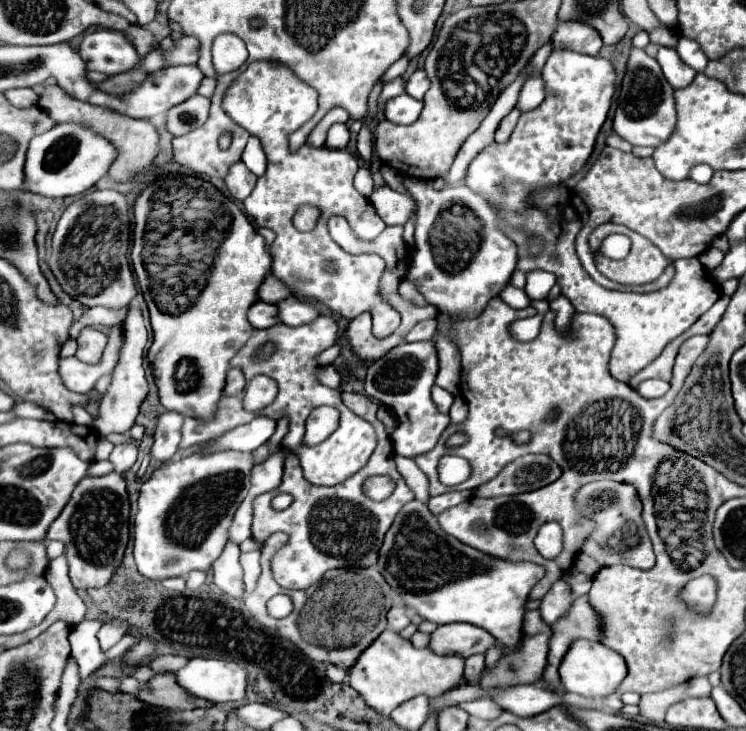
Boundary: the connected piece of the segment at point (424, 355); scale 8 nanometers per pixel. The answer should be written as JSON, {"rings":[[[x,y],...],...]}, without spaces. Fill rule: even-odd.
{"rings":[[[415,342],[415,344],[399,344],[389,350],[383,358],[371,362],[365,376],[365,390],[371,398],[385,404],[393,414],[397,414],[397,428],[391,434],[395,454],[415,458],[419,454],[429,452],[441,432],[451,422],[449,416],[439,414],[435,402],[431,400],[431,386],[435,384],[435,376],[439,370],[437,350],[433,342]]]}

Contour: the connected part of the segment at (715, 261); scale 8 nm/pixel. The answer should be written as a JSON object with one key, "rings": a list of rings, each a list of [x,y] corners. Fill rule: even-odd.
{"rings":[[[711,246],[707,252],[703,252],[703,254],[699,256],[699,260],[705,264],[707,270],[717,268],[717,266],[723,262],[723,258],[725,258],[725,254],[723,254],[719,248],[713,248],[713,246]]]}

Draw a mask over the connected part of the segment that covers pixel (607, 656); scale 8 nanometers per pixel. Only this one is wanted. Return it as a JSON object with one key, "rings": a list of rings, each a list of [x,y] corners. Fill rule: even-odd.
{"rings":[[[575,640],[561,660],[559,676],[561,676],[561,688],[565,692],[581,694],[587,698],[603,698],[603,696],[609,696],[615,692],[615,688],[627,676],[627,666],[615,650],[609,650],[607,646],[603,646],[599,642]]]}

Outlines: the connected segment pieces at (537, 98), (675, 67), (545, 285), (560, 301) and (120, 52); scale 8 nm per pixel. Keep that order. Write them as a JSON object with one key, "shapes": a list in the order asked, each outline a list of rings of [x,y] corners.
{"shapes":[[[[537,74],[533,78],[529,78],[521,90],[521,96],[519,96],[519,102],[517,106],[527,112],[527,110],[533,110],[537,108],[545,98],[545,82],[543,82],[543,76]]],[[[659,48],[657,62],[661,64],[667,82],[669,82],[675,90],[689,86],[689,82],[697,76],[695,70],[691,70],[687,64],[681,62],[679,54],[677,54],[673,48]]],[[[531,270],[527,274],[527,286],[525,286],[525,294],[531,300],[543,300],[547,298],[549,290],[555,284],[555,274],[545,272],[545,270]]],[[[559,294],[555,300],[549,300],[549,306],[555,312],[555,326],[565,328],[571,322],[569,316],[575,312],[573,306],[571,306],[571,302],[569,302],[569,298],[563,296],[563,294]]],[[[95,30],[85,34],[77,52],[87,70],[95,70],[107,76],[127,72],[139,62],[133,44],[115,30]]]]}

